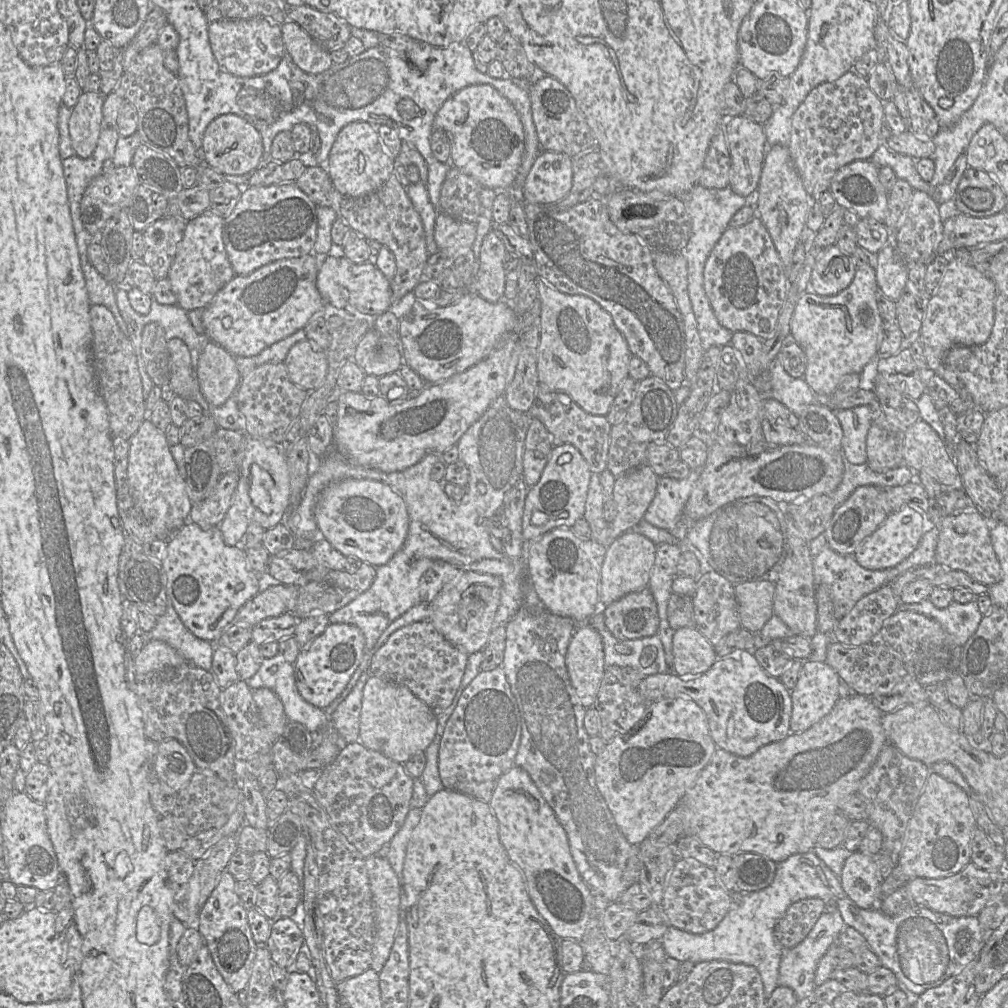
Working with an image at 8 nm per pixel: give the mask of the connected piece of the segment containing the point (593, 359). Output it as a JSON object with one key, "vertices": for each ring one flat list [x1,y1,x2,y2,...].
{"vertices":[[537,276,538,299,541,303,540,335,537,352,539,384,567,393,585,412,606,416,623,381,628,377,632,353,621,332,616,328,611,315,596,301,584,295,565,294,551,287]]}

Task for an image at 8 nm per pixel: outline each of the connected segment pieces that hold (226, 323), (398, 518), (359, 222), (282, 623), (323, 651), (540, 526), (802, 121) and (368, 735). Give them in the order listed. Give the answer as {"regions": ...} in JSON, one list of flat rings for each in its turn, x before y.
{"regions":[[[311,253,298,258,274,261,248,275,235,275,203,309,202,323,205,335,235,357,251,357,297,330,303,329,309,319,325,307,325,301,316,286,320,260,320,256]],[[350,478,332,483,320,495,315,517,320,536,333,548,374,567,386,564,401,549,409,530,403,498,387,484,374,480]],[[395,174,377,190,360,197,341,197,338,200,338,215,350,229,355,230,366,240,374,240,387,247,394,255,396,272,390,280,392,303,413,291,423,279,423,270,429,254,419,213,414,208]],[[283,613,276,617,271,617,262,620,252,629,251,642,262,645,265,642,277,641,293,636,299,618,293,613]],[[329,623,322,634,302,647,293,663,296,687,302,698,318,708,326,708,339,696,364,654,362,631,352,624]],[[561,444,561,445,554,446,552,448,549,459,542,472,542,475,539,481,534,486,529,488,526,499,525,499,524,512,523,512,523,518,522,518,522,534,527,543,539,539,540,537,542,537,543,535,545,535,546,533,550,532,551,530,555,528,572,528,575,522,579,518,583,518,591,476,592,476,592,472,589,468,587,461,584,459,582,454,577,450,577,448,575,448,573,445]],[[848,71,834,81,814,87,791,119,788,151,804,189,814,199,829,191,834,174,856,160,868,160,882,143,884,102,870,88,867,78]],[[375,676,363,688,359,742,393,761,404,764,417,752,425,751,437,732,438,716,404,685]]]}

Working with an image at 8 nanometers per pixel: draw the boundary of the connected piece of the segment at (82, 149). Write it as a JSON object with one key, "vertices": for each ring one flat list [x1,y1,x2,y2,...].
{"vertices":[[82,92,77,104,72,108,69,119,69,133,75,154,89,158,103,129,103,102,101,93]]}

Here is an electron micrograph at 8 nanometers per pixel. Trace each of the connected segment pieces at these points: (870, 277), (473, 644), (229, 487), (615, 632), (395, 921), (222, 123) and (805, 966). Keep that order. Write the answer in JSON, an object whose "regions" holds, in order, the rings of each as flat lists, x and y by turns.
{"regions":[[[866,265,857,268,851,284,838,294,820,296,808,290,798,299,791,319,790,333,806,355,803,379,816,395,831,395,843,376,861,374,864,367,879,353,884,320,877,304,877,290,876,270,871,265]],[[465,569,453,584,444,588,430,603,429,621,450,643,466,654,482,651,494,628,501,588,499,577]],[[238,471,222,475,213,492,206,499,192,505,189,520,202,529,218,527,231,506,238,481]],[[646,587,602,606,606,628,618,640,632,640,657,634,659,615,656,601]],[[375,854,366,858,365,864,372,893,375,918,375,941,370,969,380,973,389,957,400,921,400,883,387,858]],[[236,114,214,119,206,128,202,148,208,165,223,175,251,174,262,164,263,144,259,131]],[[823,912,806,938,797,946,783,949,779,967,779,985,791,988,799,1003,806,1004,813,999,814,977,820,959,826,951,836,944,837,937,845,928,840,912]]]}

